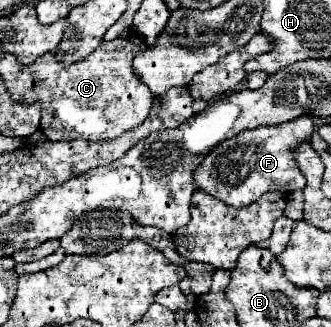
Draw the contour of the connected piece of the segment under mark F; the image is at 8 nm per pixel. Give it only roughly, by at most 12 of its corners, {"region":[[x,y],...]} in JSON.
{"region":[[308,115],[226,139],[194,169],[194,187],[230,207],[306,179],[294,149]]}

